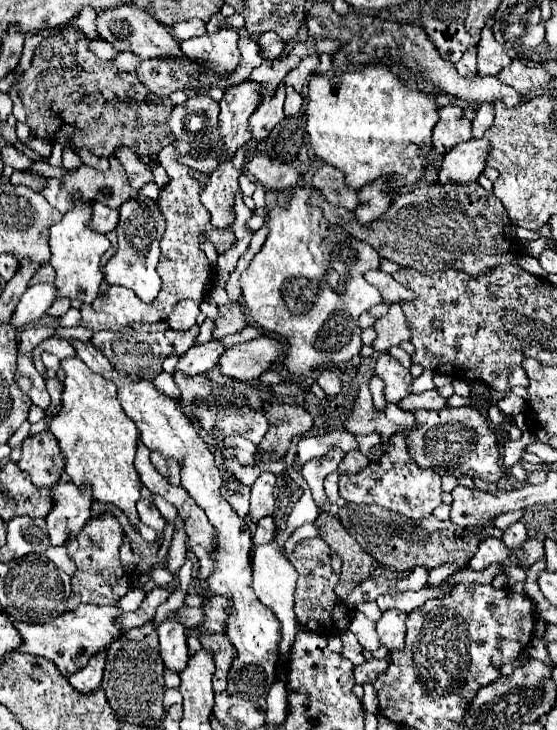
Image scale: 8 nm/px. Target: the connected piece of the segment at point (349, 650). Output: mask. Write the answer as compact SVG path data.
M358 643L348 645L348 647L344 649L344 655L346 655L354 665L360 665L360 663L366 661L366 657L364 657L364 649L362 649Z

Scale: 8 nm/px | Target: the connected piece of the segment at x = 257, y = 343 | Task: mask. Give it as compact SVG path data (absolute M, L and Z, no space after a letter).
M258 337L248 343L238 343L230 347L220 359L218 367L224 375L238 381L256 383L262 373L270 371L272 363L282 357L282 343L272 337Z

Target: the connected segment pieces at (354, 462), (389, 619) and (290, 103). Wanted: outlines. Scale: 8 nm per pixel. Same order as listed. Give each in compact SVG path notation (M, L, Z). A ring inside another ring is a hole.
M350 451L342 457L340 465L338 465L338 473L344 475L344 473L358 473L364 465L368 465L370 461L360 453L360 451Z
M388 609L388 611L382 613L382 617L376 623L376 631L380 635L380 643L384 647L388 647L390 651L404 647L404 637L406 637L404 619L406 619L404 613Z
M286 87L286 103L284 103L284 113L286 115L296 115L302 107L302 95L296 93L294 89Z

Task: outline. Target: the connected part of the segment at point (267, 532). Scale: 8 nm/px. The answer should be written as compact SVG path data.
M264 517L258 521L256 525L256 533L254 533L254 543L268 543L272 541L276 535L276 523L274 523L274 517Z

